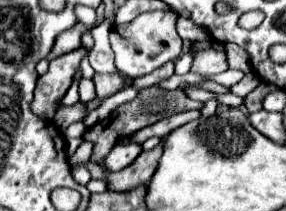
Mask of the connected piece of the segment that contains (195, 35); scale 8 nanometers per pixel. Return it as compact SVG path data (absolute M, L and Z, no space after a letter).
M178 17L176 21L176 29L178 29L178 35L184 39L184 41L210 41L210 37L206 35L206 31L202 27L198 27L196 23L192 23L190 19L184 19L184 17Z

